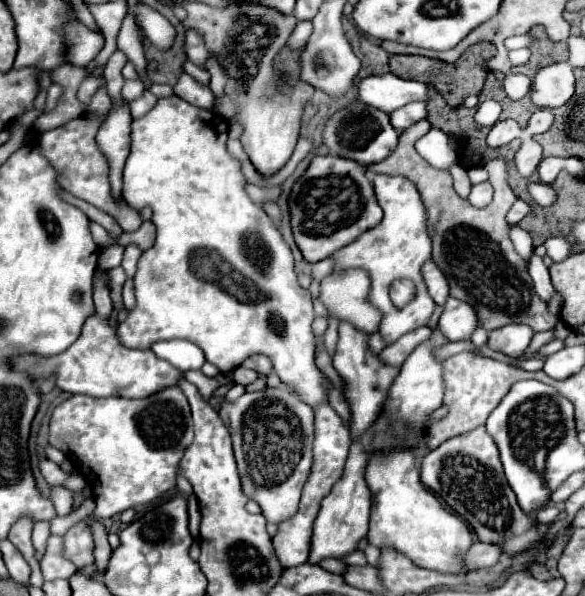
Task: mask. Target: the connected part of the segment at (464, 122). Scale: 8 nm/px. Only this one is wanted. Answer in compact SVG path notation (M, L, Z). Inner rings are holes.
M428 86L428 90L430 90L426 100L428 122L446 134L454 134L462 144L466 144L466 146L460 146L462 148L460 156L470 154L470 166L484 166L484 158L512 160L512 144L502 146L498 150L492 150L486 146L486 136L490 128L476 126L474 114L470 108L464 108L464 106L452 108L444 102L444 98L434 88Z

